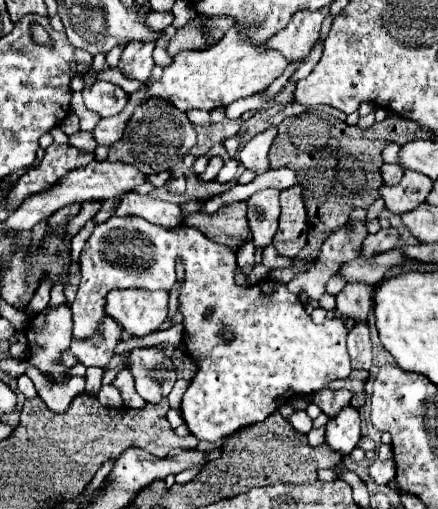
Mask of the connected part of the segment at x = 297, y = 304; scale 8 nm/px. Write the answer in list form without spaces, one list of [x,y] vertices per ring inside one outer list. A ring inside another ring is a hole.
[[[124,216],[124,218],[108,218],[106,222],[102,224],[96,224],[94,226],[94,232],[92,236],[86,240],[86,246],[82,250],[82,256],[80,256],[80,262],[82,262],[82,282],[80,282],[80,288],[78,288],[78,294],[76,294],[76,300],[74,300],[74,332],[72,332],[72,340],[76,342],[84,342],[84,340],[90,340],[102,320],[106,318],[106,296],[110,290],[126,290],[126,288],[144,288],[144,290],[166,290],[166,292],[172,292],[176,286],[180,286],[180,294],[178,294],[178,312],[182,314],[182,326],[184,326],[184,332],[182,332],[182,344],[184,344],[184,352],[186,356],[196,364],[196,374],[182,398],[182,406],[180,406],[180,412],[182,412],[182,418],[188,426],[188,430],[198,438],[198,440],[218,440],[222,436],[228,436],[248,424],[256,424],[256,422],[262,422],[264,418],[268,418],[272,412],[276,412],[280,406],[284,406],[292,396],[300,396],[300,394],[310,394],[310,392],[316,392],[320,390],[324,384],[332,382],[332,380],[338,380],[338,378],[348,378],[350,372],[352,372],[352,366],[350,366],[350,356],[346,352],[346,326],[344,326],[344,320],[342,318],[332,318],[332,320],[324,320],[322,324],[314,324],[312,318],[306,314],[304,310],[304,304],[300,302],[300,298],[296,294],[292,294],[286,284],[282,282],[276,282],[276,280],[262,280],[254,286],[240,286],[236,284],[234,276],[236,276],[236,252],[230,248],[230,246],[222,246],[222,244],[216,244],[214,240],[210,240],[208,236],[204,236],[198,228],[192,228],[192,226],[184,226],[184,224],[178,224],[176,228],[166,228],[166,226],[158,226],[158,224],[150,224],[148,220],[140,218],[140,216]],[[182,260],[184,264],[184,278],[178,280],[178,274],[176,274],[176,262]],[[224,328],[232,332],[232,338],[224,338]]]

